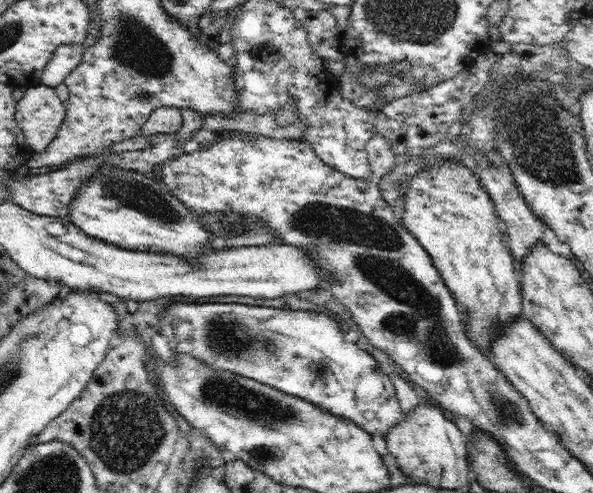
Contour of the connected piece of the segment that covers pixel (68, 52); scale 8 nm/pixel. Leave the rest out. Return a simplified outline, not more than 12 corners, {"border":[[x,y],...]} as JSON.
{"border":[[83,44],[59,45],[41,83],[54,88],[81,63]]}

